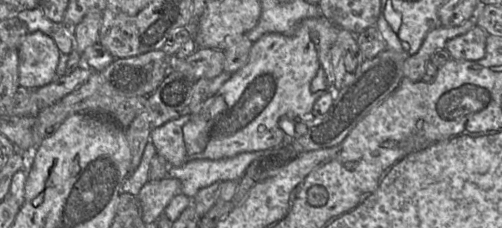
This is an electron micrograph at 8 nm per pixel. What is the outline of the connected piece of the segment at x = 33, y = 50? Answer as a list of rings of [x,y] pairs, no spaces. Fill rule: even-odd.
[[[41,31],[28,33],[17,48],[19,57],[19,86],[36,89],[56,77],[60,50],[53,38]]]

